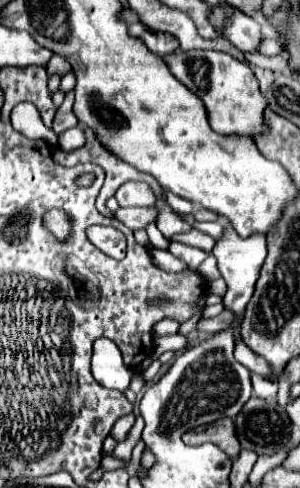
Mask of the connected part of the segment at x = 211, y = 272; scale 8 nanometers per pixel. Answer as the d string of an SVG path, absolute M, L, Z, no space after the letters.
M209 254L207 256L207 260L199 266L199 274L201 276L205 276L207 280L215 280L215 278L219 278L221 274L219 274L219 270L217 270L217 260L215 260L215 256L213 254Z

